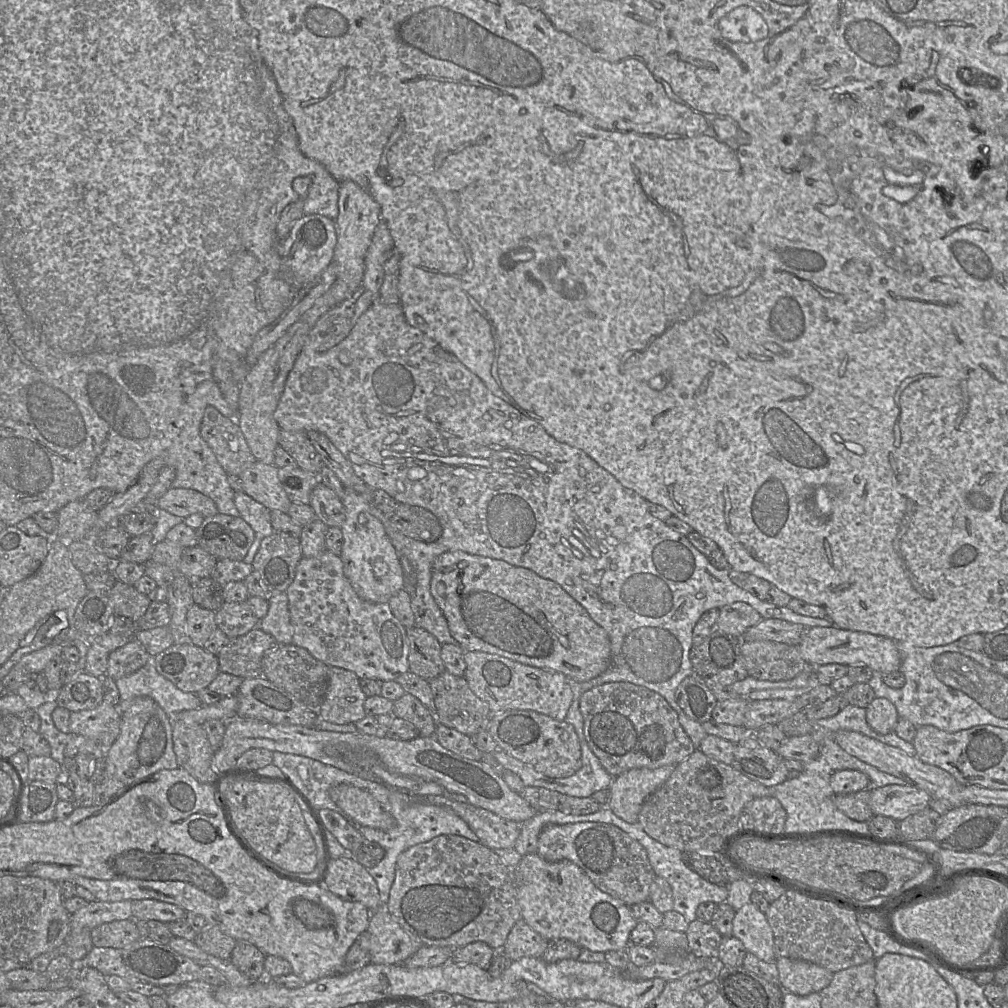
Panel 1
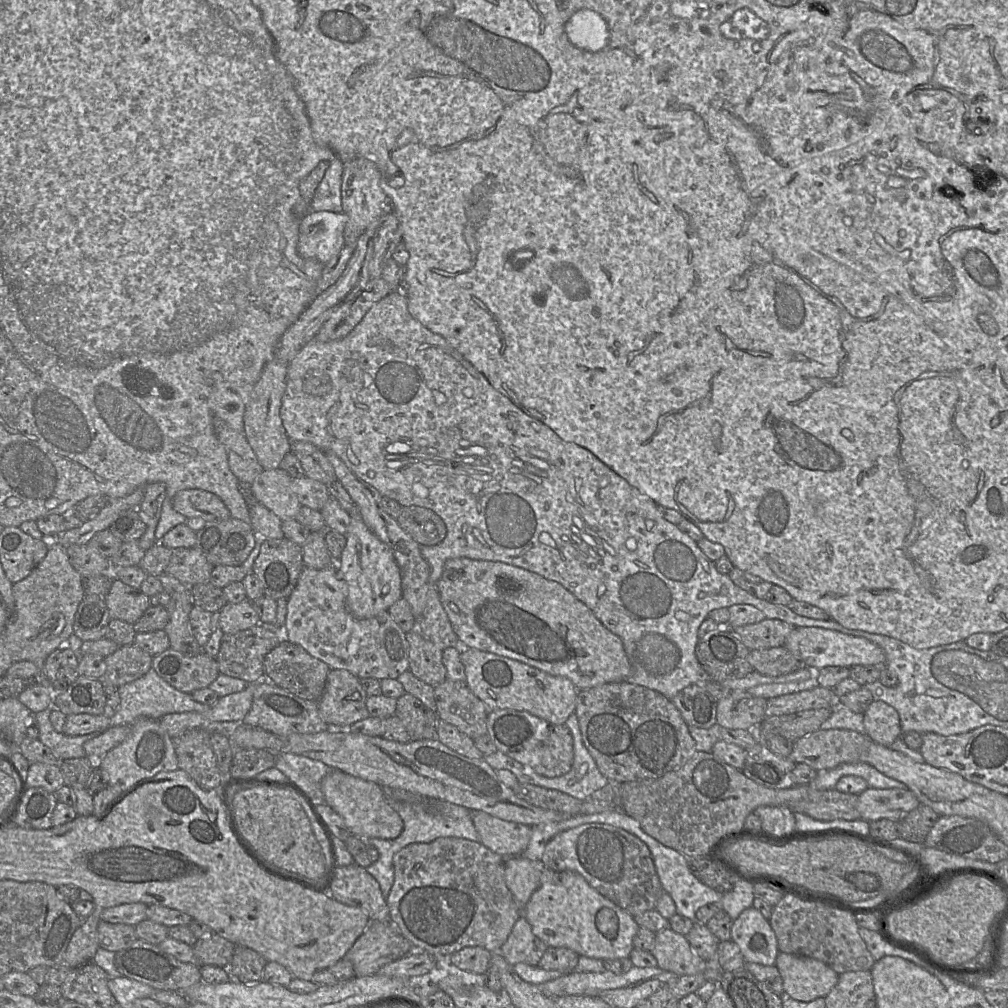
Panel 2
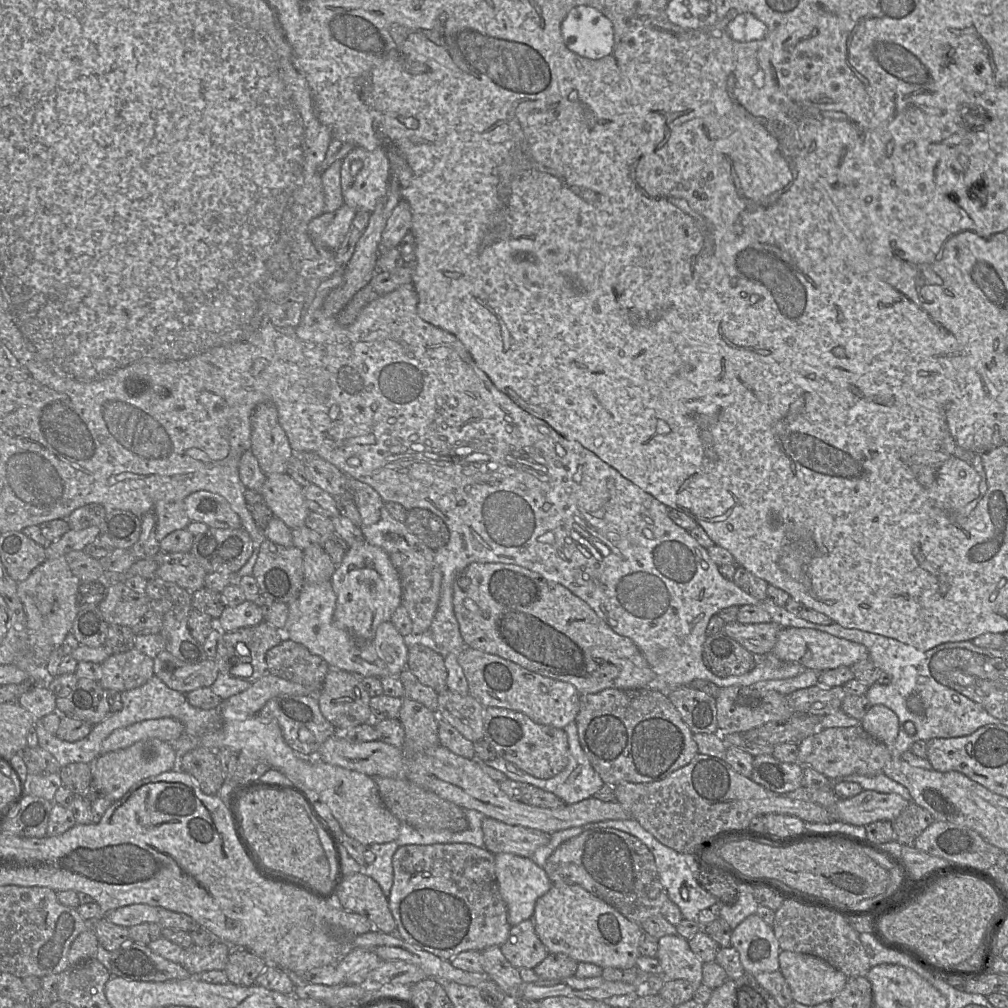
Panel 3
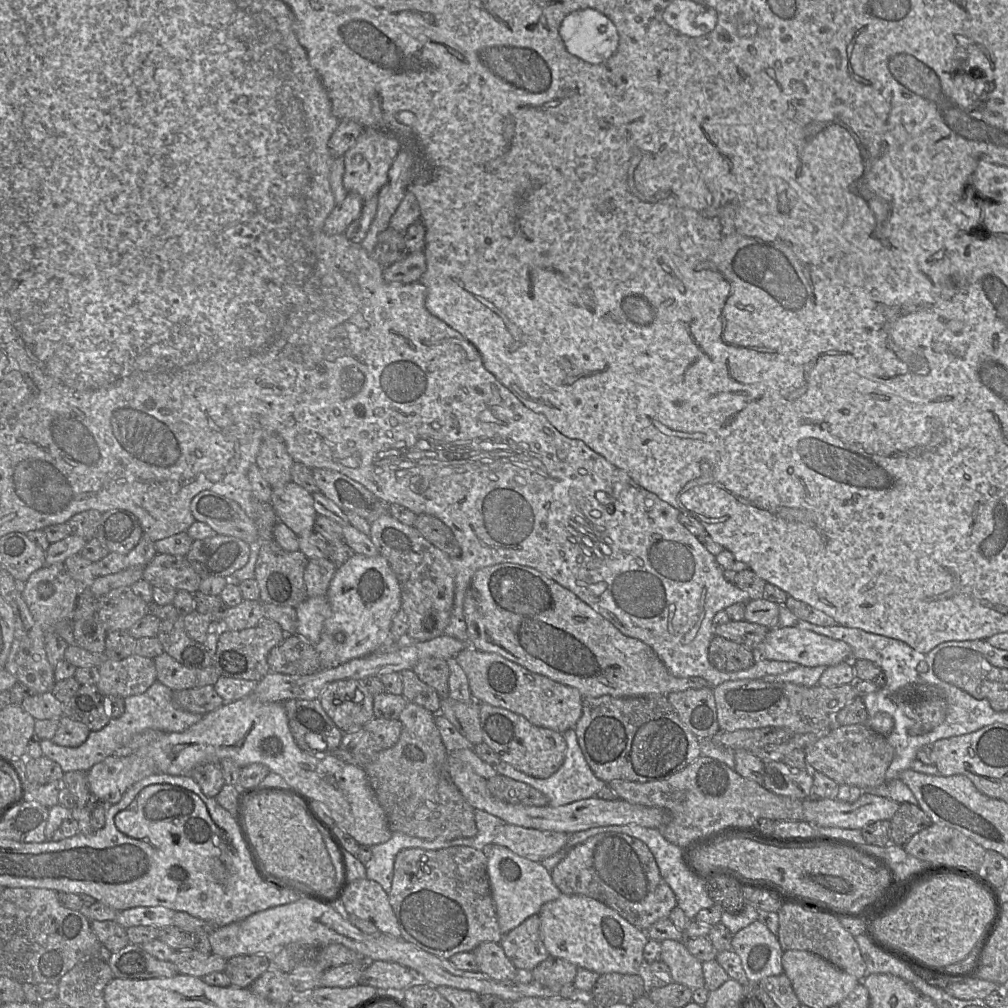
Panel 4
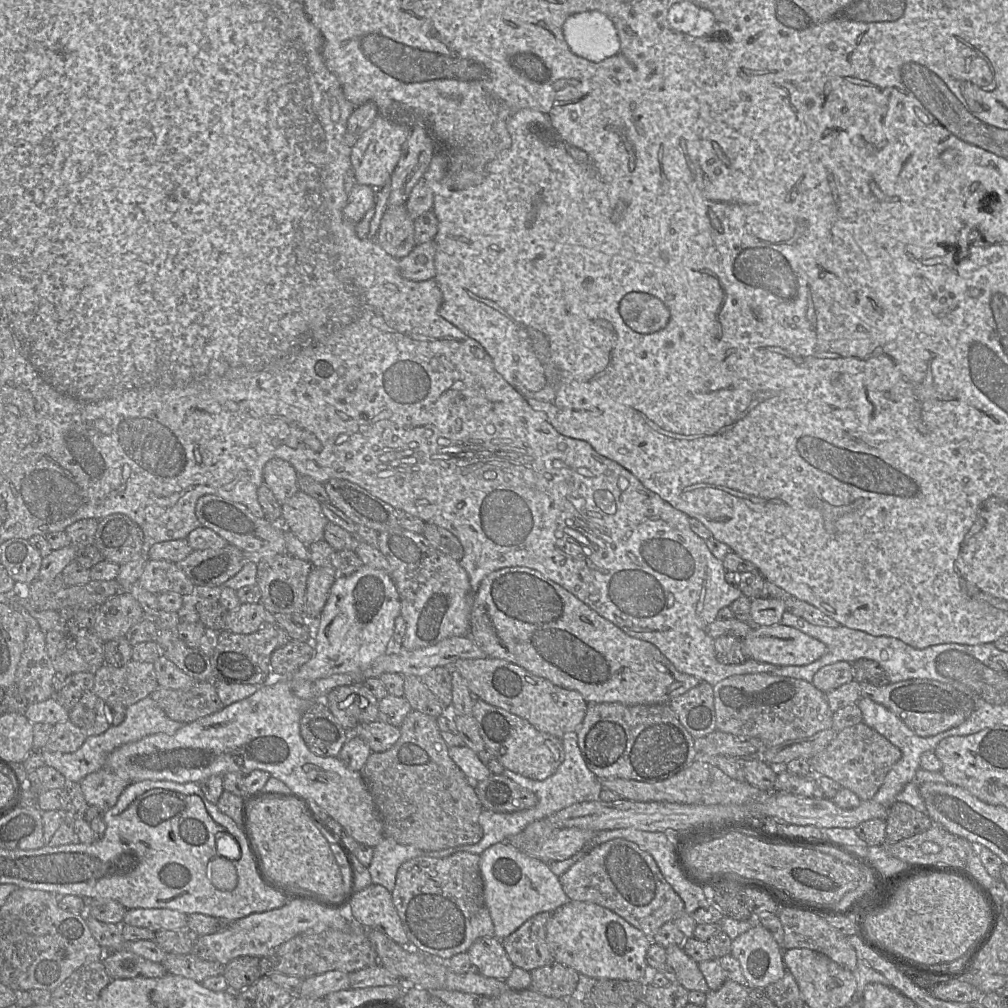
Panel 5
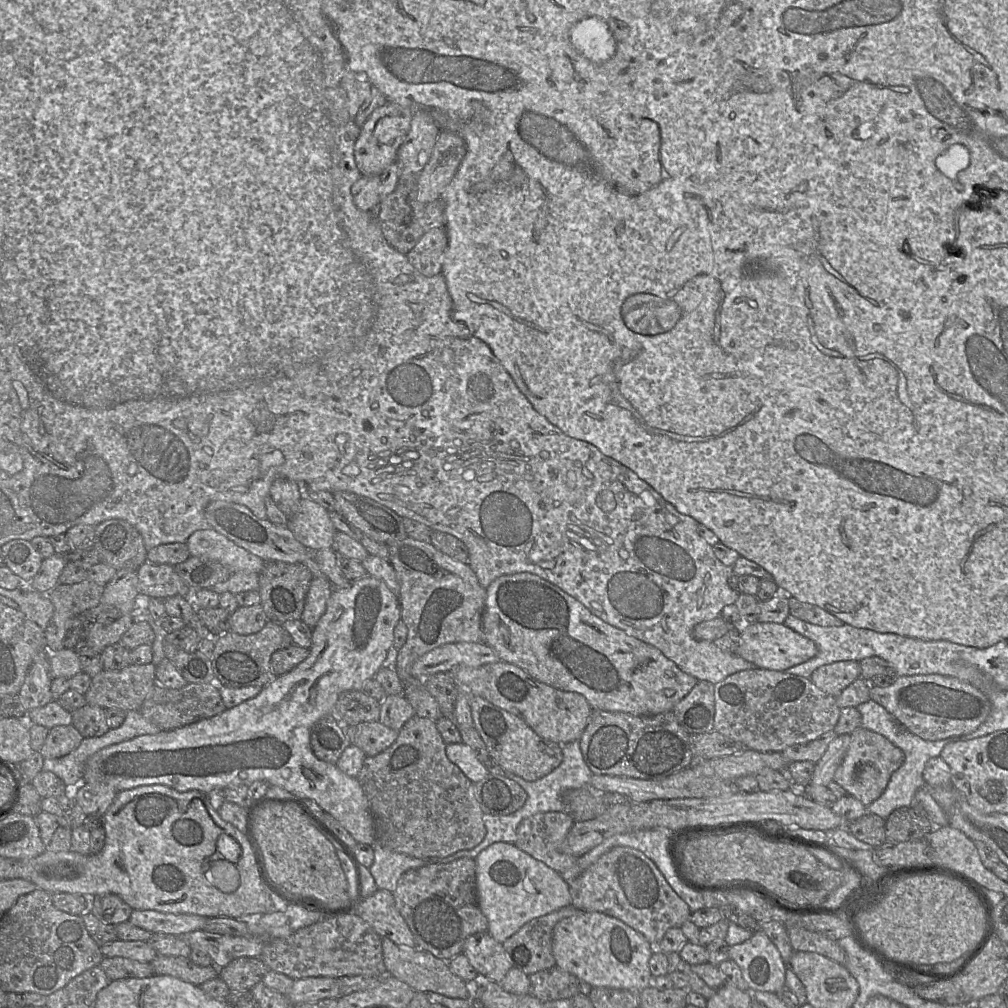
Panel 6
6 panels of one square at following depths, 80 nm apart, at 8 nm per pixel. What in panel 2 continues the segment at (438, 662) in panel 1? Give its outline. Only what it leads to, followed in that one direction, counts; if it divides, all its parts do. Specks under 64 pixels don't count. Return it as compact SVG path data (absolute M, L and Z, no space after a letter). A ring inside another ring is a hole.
M415 629L406 634L409 643L409 671L418 679L437 687L447 679L443 650Z

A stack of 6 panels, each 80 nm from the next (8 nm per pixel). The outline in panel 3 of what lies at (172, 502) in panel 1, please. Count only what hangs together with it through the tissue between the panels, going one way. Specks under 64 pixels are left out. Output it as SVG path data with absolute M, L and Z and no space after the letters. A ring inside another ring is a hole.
M210 491L191 493L184 501L186 513L191 521L205 523L208 527L238 529L242 527L240 517L228 501Z

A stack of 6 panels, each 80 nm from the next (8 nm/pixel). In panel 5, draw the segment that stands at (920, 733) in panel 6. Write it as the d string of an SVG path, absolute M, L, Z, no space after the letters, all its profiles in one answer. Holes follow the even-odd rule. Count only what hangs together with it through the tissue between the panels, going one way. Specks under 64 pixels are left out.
M910 679L878 687L860 683L861 698L869 698L897 715L914 733L930 737L962 724L974 709L973 699L949 684L930 679Z

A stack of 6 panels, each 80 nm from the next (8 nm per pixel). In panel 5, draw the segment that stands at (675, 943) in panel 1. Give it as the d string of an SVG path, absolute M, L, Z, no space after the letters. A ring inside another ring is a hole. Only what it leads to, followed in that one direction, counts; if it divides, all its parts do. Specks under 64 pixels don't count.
M679 945L666 948L666 964L673 968L678 983L688 991L710 991L707 982L699 969L699 963L688 956Z

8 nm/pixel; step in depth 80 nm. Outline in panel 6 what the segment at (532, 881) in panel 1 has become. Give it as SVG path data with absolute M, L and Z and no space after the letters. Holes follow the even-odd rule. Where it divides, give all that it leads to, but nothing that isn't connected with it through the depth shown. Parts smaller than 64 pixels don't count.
M576 911L573 916L561 920L553 931L556 965L592 987L639 991L649 987L652 985L649 960L654 947L623 921L600 912Z

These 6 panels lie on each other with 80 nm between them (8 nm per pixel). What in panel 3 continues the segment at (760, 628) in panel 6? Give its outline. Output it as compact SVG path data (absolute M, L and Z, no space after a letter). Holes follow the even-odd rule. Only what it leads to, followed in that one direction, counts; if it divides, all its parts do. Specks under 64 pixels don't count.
M782 628L771 652L783 662L798 663L817 672L840 666L851 667L869 659L868 649L863 644L811 628Z

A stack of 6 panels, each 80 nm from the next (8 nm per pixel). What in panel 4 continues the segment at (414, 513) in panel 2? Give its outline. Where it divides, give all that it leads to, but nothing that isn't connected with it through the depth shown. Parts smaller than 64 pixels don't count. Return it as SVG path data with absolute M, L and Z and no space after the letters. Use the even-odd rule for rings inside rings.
M419 514L414 526L433 546L442 550L451 558L461 555L461 548L451 529L440 519L429 514Z

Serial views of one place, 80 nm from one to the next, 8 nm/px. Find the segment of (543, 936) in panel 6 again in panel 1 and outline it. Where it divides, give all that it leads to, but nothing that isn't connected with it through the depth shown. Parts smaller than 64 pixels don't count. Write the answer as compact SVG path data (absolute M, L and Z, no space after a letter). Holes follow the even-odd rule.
M520 918L513 925L501 951L511 961L523 957L538 958L546 951L548 941Z

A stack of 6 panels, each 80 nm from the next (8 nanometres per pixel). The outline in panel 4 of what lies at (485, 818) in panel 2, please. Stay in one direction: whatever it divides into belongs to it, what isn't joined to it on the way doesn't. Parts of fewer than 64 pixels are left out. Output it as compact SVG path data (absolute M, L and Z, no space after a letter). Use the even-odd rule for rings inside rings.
M512 824L497 828L493 844L503 846L515 854L535 862L555 855L566 846L568 834L541 831Z

